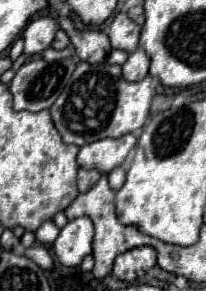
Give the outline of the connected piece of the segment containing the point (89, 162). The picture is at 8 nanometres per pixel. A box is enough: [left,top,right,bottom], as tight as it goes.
[78,135,136,173]

